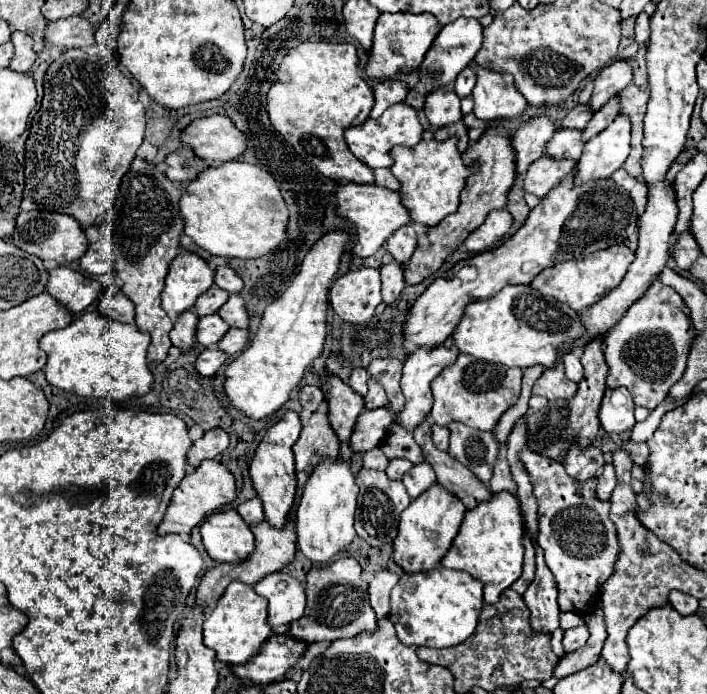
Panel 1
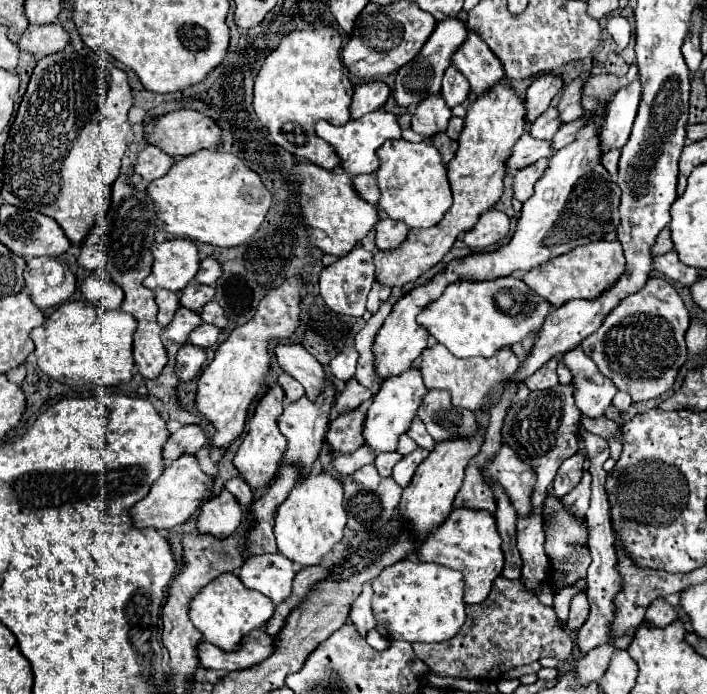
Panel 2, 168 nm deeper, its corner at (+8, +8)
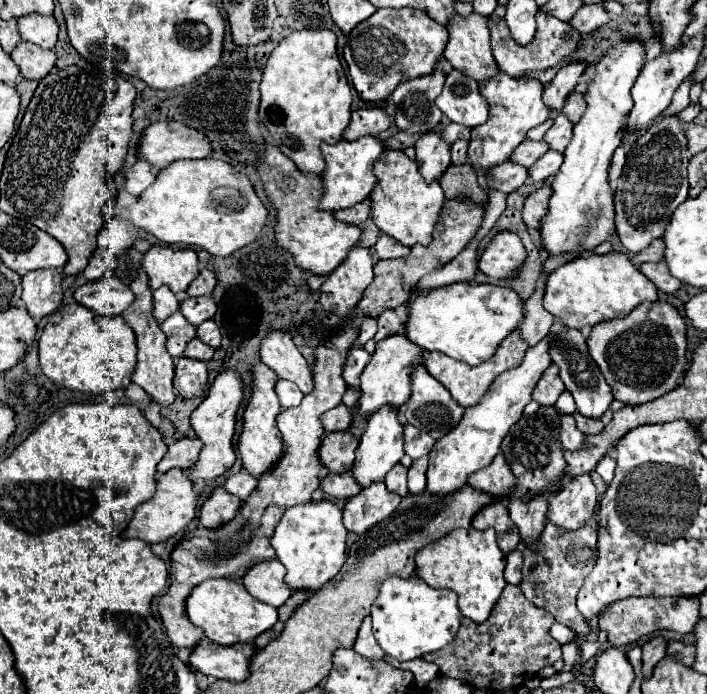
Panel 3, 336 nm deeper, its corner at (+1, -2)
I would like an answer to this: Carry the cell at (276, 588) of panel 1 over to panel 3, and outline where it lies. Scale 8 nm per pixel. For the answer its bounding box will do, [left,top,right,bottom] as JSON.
[243,558,293,608]

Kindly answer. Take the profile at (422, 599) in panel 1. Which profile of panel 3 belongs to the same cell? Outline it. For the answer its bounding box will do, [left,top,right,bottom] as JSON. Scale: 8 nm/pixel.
[371,576,461,660]

